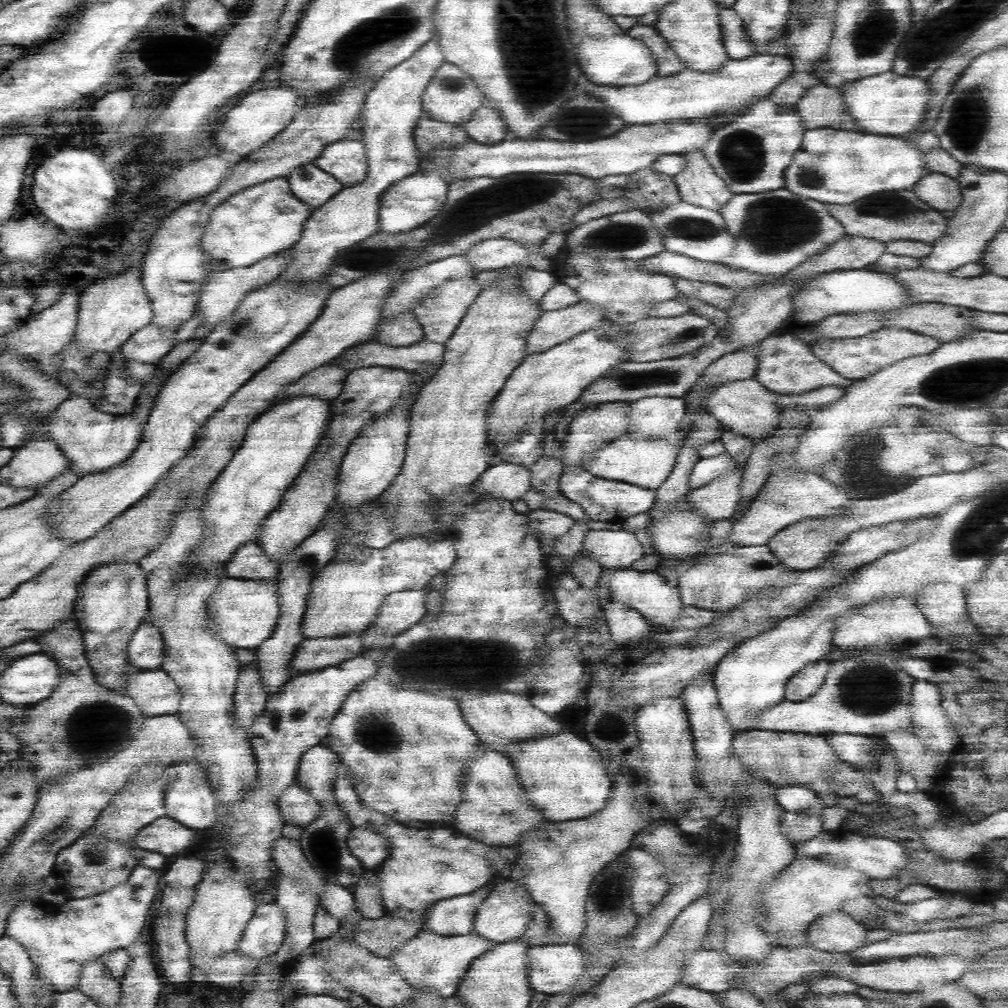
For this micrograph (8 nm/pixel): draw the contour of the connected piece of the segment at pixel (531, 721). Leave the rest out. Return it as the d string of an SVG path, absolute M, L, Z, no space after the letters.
M496 692L496 694L488 694L488 696L476 696L476 698L460 702L460 706L462 706L462 714L464 714L468 726L474 728L480 742L490 752L510 756L512 744L532 742L532 740L542 740L542 738L556 738L560 732L564 732L564 726L558 720L554 720L550 714L534 708L530 704L530 698L518 696L518 694Z

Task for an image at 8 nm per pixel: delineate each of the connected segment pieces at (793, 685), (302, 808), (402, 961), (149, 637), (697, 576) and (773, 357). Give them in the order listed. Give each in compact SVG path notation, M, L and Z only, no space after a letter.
M814 662L806 664L786 686L786 700L788 702L804 702L818 694L818 690L826 682L826 672L828 672L828 662Z
M292 784L284 792L284 798L278 800L278 808L286 824L294 824L302 828L306 828L308 824L312 824L316 818L322 816L322 806L318 804L318 800L314 800L312 794L300 788L298 784Z
M420 930L420 934L416 938L412 938L398 954L394 954L392 960L396 962L398 970L422 974L422 980L420 980L422 986L430 986L430 988L438 990L438 994L450 998L450 996L458 994L458 988L460 988L466 972L470 970L472 962L476 958L480 958L482 954L492 952L498 944L500 942L484 938L474 932L466 934L466 936L462 936L462 934L460 936L444 936L438 932Z
M142 624L128 644L128 658L132 666L138 666L140 670L158 670L164 664L164 656L166 644L160 628Z
M732 546L720 550L726 552L716 556L698 556L694 566L690 566L686 572L678 576L678 588L682 592L682 602L686 606L696 606L712 612L728 612L766 588L780 590L786 582L790 582L792 570L786 568L768 546Z
M774 334L762 342L758 342L756 346L756 358L760 362L760 368L756 372L756 380L766 386L766 390L774 392L774 394L782 394L782 396L796 396L796 394L806 394L812 392L816 388L822 388L826 384L842 384L842 386L850 386L854 382L846 380L844 376L840 376L832 366L828 366L826 362L822 362L808 344L804 344L800 338L794 338L790 334Z

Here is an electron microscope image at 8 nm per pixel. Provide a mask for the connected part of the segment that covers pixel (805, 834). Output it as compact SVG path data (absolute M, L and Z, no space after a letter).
M784 812L780 820L780 834L792 844L792 846L804 846L806 840L818 838L818 834L824 830L822 818L814 814L804 812Z

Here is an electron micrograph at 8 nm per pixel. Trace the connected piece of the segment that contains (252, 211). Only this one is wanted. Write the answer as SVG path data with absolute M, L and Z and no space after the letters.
M276 178L230 196L230 200L222 202L210 216L202 238L202 248L212 258L210 274L246 268L284 248L296 246L312 214L312 206L294 196L288 178Z

